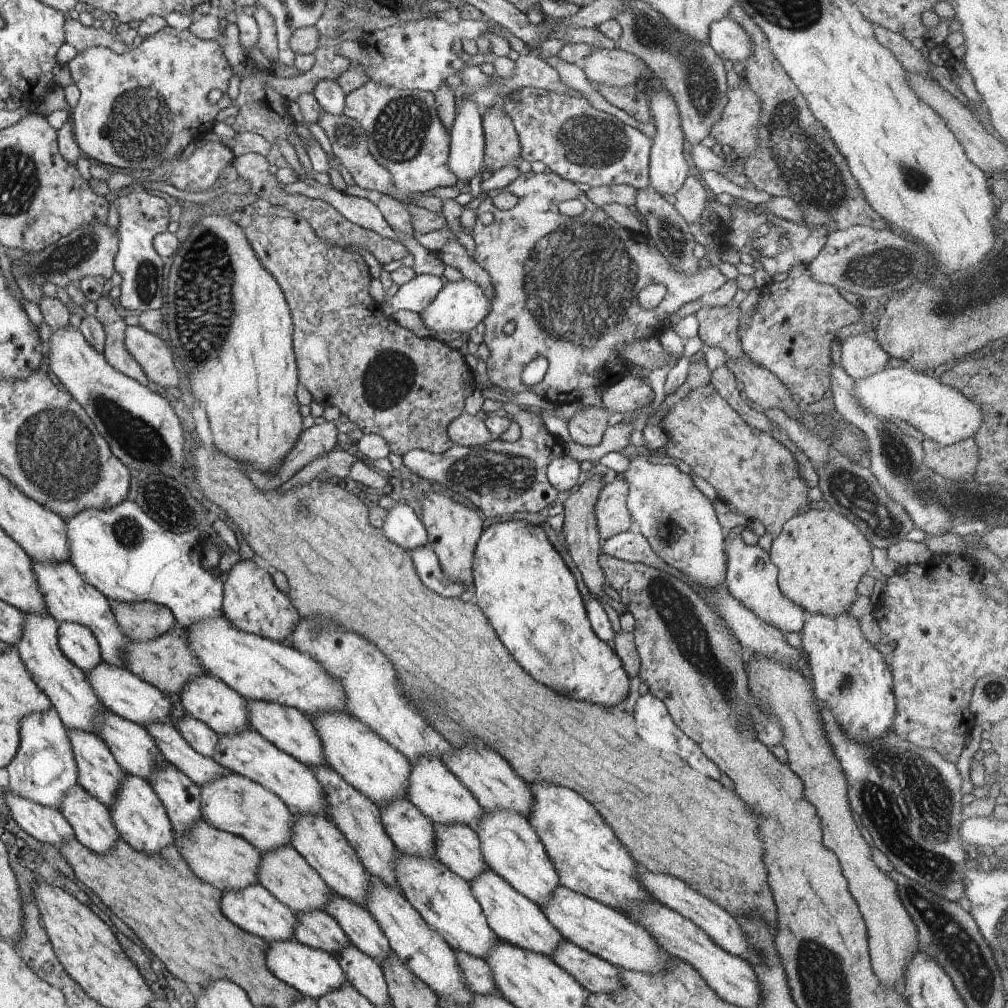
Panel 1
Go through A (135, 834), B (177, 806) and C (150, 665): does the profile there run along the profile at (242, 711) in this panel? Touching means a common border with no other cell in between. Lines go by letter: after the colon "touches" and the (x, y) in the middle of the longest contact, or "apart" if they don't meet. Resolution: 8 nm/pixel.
A: apart
B: apart
C: touches (190, 683)

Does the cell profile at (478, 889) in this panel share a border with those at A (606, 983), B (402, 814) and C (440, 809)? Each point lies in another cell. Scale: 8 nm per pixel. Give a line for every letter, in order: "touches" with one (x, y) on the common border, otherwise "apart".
A: touches (557, 948)
B: apart
C: apart

